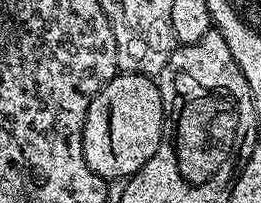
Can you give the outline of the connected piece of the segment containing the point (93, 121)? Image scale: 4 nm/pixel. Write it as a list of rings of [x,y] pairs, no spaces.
[[[118,72],[94,96],[84,121],[86,164],[105,180],[127,180],[158,152],[164,131],[164,105],[155,77]]]

